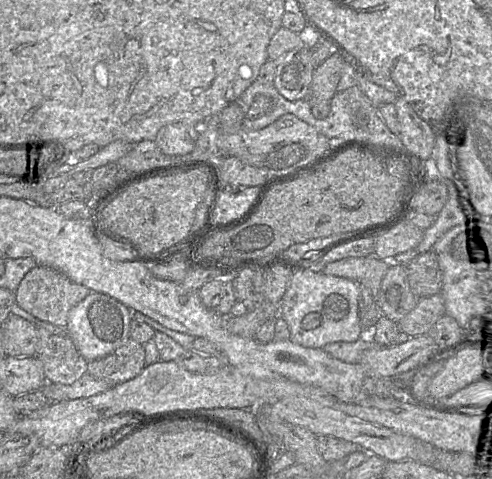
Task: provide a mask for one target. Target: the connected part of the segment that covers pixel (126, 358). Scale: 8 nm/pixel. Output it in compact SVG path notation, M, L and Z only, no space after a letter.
M129 339L112 353L88 361L87 372L114 386L137 376L145 367L143 344Z

